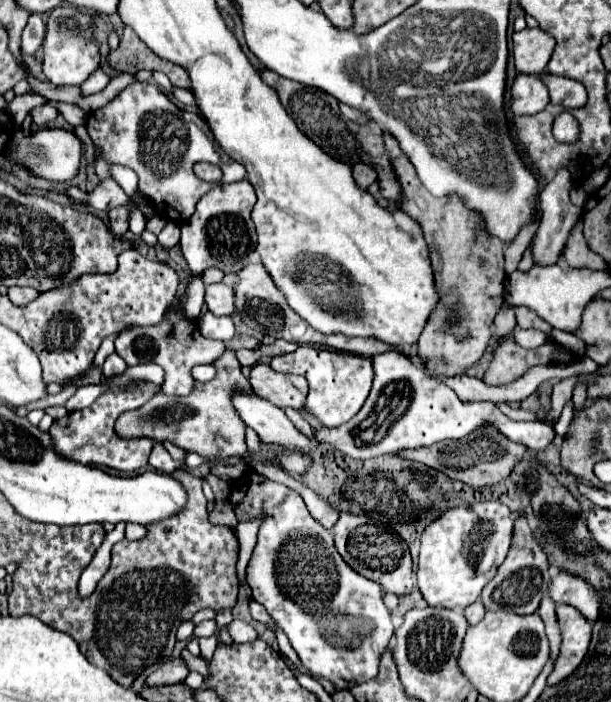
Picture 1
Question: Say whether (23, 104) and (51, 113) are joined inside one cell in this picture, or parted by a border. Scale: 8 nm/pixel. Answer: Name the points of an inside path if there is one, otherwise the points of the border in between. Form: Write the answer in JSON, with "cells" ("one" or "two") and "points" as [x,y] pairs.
{"cells":"two","points":[[30,114],[33,108],[43,106],[49,102]]}

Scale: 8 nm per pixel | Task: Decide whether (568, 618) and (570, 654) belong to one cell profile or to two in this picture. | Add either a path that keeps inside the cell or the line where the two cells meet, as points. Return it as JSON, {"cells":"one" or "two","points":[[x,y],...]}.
{"cells":"one","points":[[566,637]]}

